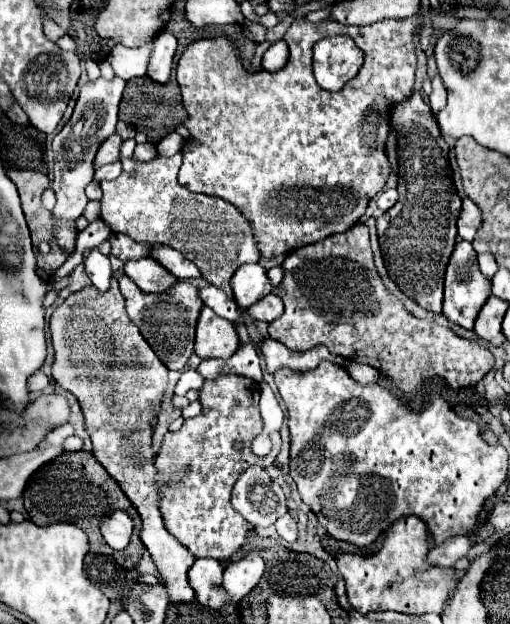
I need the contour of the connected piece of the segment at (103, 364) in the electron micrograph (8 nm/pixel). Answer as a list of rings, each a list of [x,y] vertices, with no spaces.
[[[115,279],[107,293],[91,287],[69,295],[53,313],[49,329],[55,347],[53,379],[77,397],[85,417],[85,431],[93,443],[93,455],[119,483],[131,505],[135,505],[143,523],[139,539],[167,587],[169,603],[193,601],[195,595],[187,581],[187,571],[195,563],[195,557],[165,529],[157,507],[159,493],[155,491],[157,469],[153,465],[149,427],[159,417],[153,413],[153,405],[167,391],[167,367],[163,367],[139,329],[129,321],[125,299]]]

